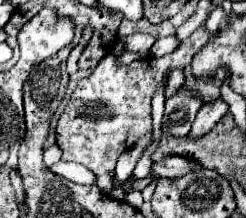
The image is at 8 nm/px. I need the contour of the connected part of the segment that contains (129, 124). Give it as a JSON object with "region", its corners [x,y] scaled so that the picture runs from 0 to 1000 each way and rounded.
{"region":[[[809,124],[768,179],[752,179],[703,243],[687,252],[663,252],[663,261],[581,261],[581,271],[557,271],[524,298],[467,298],[467,261],[459,252],[427,252],[370,353],[354,362],[329,362],[321,372],[321,399],[305,408],[305,427],[289,436],[289,463],[272,472],[264,509],[248,518],[240,537],[240,564],[232,564],[232,665],[248,674],[256,693],[256,739],[305,739],[305,748],[329,748],[346,757],[354,775],[370,775],[386,803],[394,803],[394,849],[419,885],[443,885],[459,867],[459,775],[467,775],[467,748],[484,729],[484,711],[516,683],[533,683],[573,628],[589,628],[606,601],[614,601],[614,454],[638,417],[671,417],[679,408],[679,344],[711,317],[736,317],[744,344],[752,344],[752,381],[728,399],[728,408],[785,408],[785,427],[801,427],[801,445],[817,445],[817,463],[866,463],[866,454],[890,454],[890,399],[898,399],[919,321],[911,307],[894,307],[874,330],[858,372],[801,372],[793,353],[776,353],[776,261],[850,188],[858,151],[833,133],[833,124]]]}

